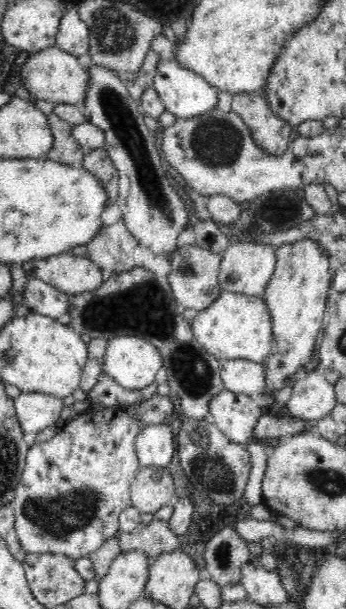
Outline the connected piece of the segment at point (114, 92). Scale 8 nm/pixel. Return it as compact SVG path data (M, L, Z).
M91 64L87 74L89 88L82 103L84 118L85 122L103 131L105 140L102 148L107 151L118 174L116 205L123 214L122 221L140 245L171 261L178 249L178 235L188 227L188 210L166 177L158 136L146 128L144 114L118 72Z

